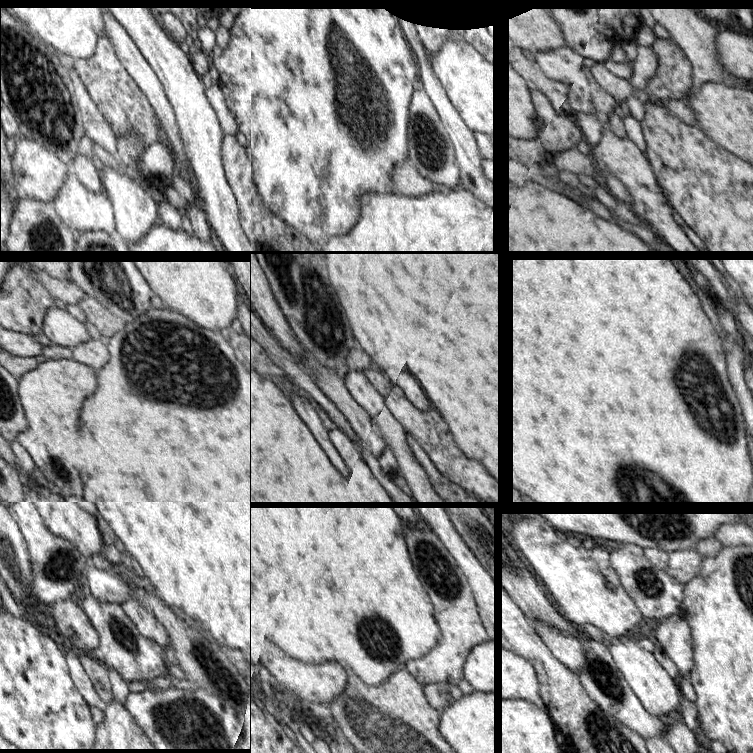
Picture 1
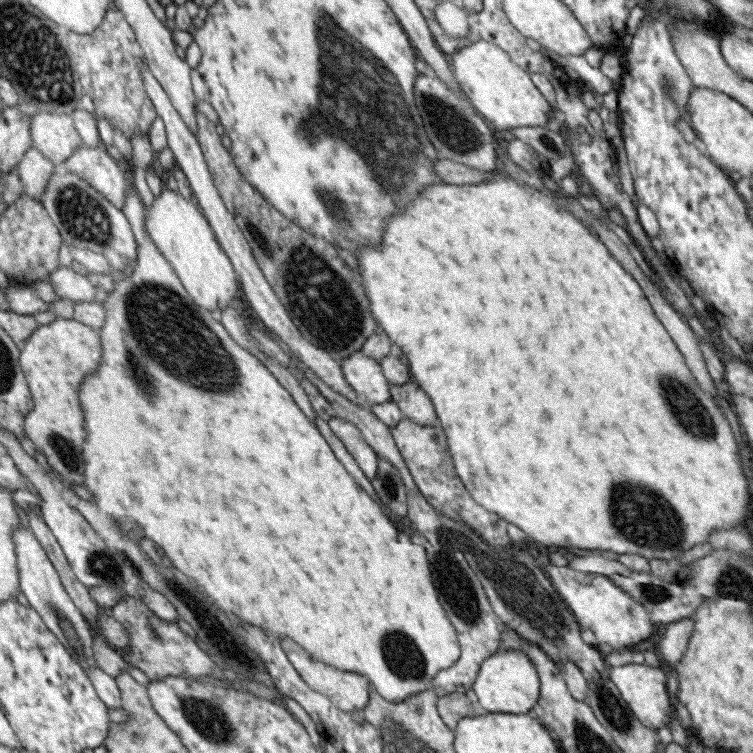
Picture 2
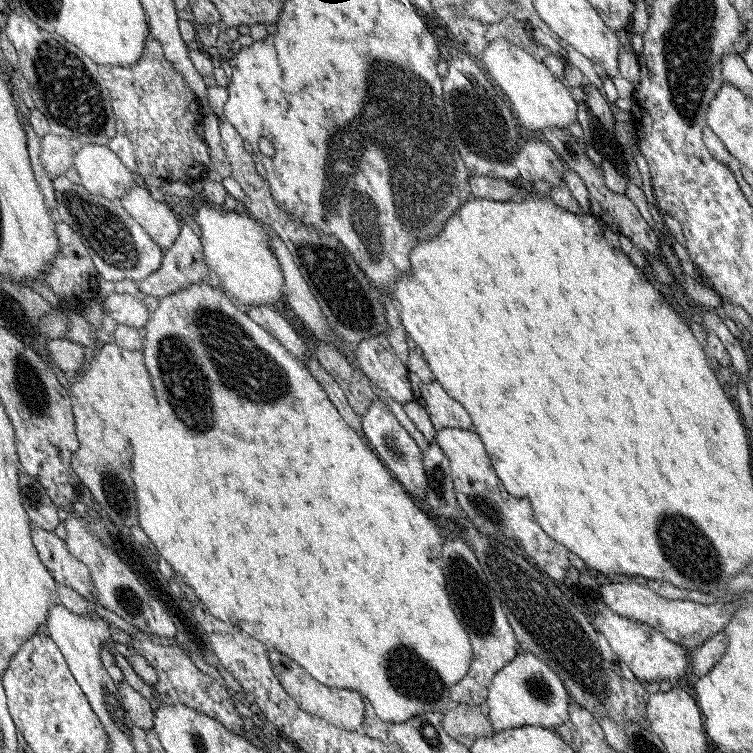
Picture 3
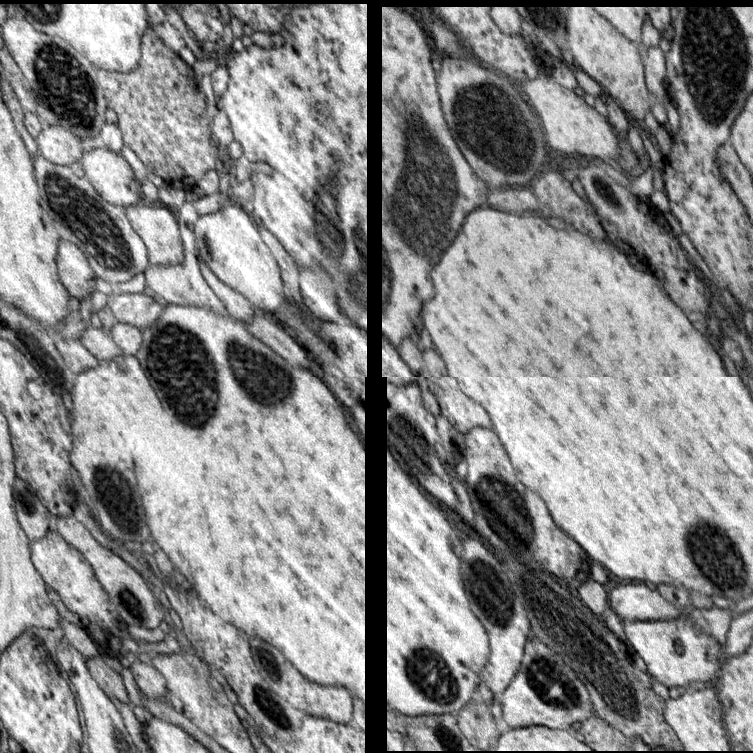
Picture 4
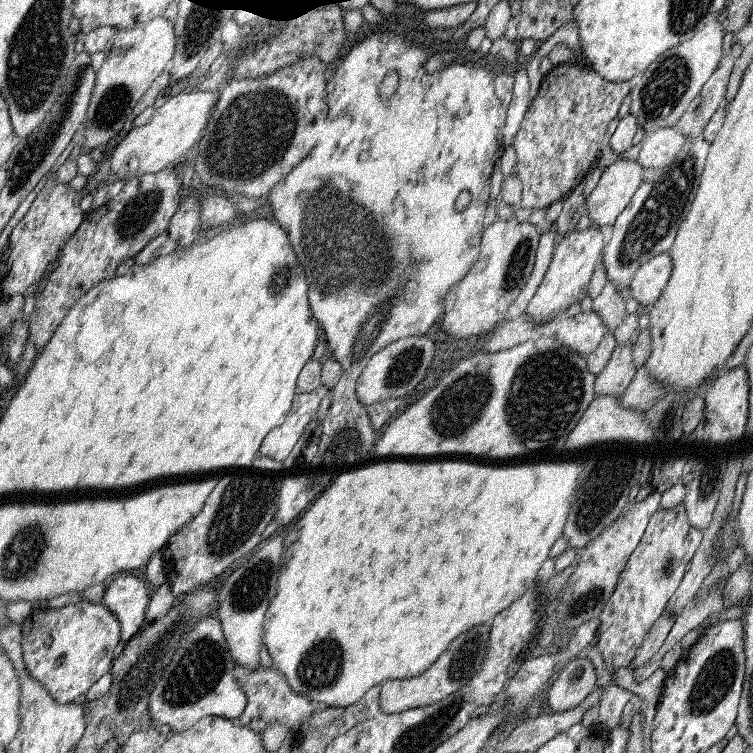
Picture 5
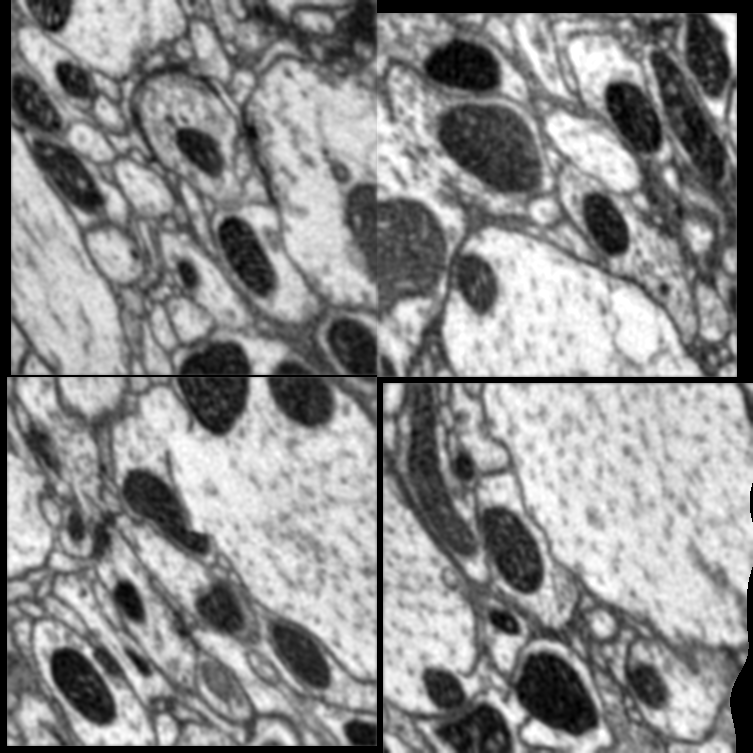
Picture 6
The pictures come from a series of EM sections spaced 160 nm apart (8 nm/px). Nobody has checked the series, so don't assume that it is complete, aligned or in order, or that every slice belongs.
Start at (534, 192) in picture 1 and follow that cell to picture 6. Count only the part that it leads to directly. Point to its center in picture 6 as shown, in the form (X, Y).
(627, 433)

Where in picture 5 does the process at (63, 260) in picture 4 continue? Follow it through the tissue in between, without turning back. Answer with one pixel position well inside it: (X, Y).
(648, 281)

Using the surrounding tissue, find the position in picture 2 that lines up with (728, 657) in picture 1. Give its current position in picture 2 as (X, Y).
(706, 657)

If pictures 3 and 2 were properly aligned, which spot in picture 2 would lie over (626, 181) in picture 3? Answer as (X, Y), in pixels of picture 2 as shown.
(619, 184)

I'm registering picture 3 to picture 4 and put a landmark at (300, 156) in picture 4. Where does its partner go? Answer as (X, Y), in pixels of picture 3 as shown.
(316, 161)

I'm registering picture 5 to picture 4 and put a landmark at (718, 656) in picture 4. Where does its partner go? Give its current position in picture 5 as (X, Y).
(43, 647)

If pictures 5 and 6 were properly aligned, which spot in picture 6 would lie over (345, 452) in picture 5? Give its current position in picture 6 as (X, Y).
(404, 463)

